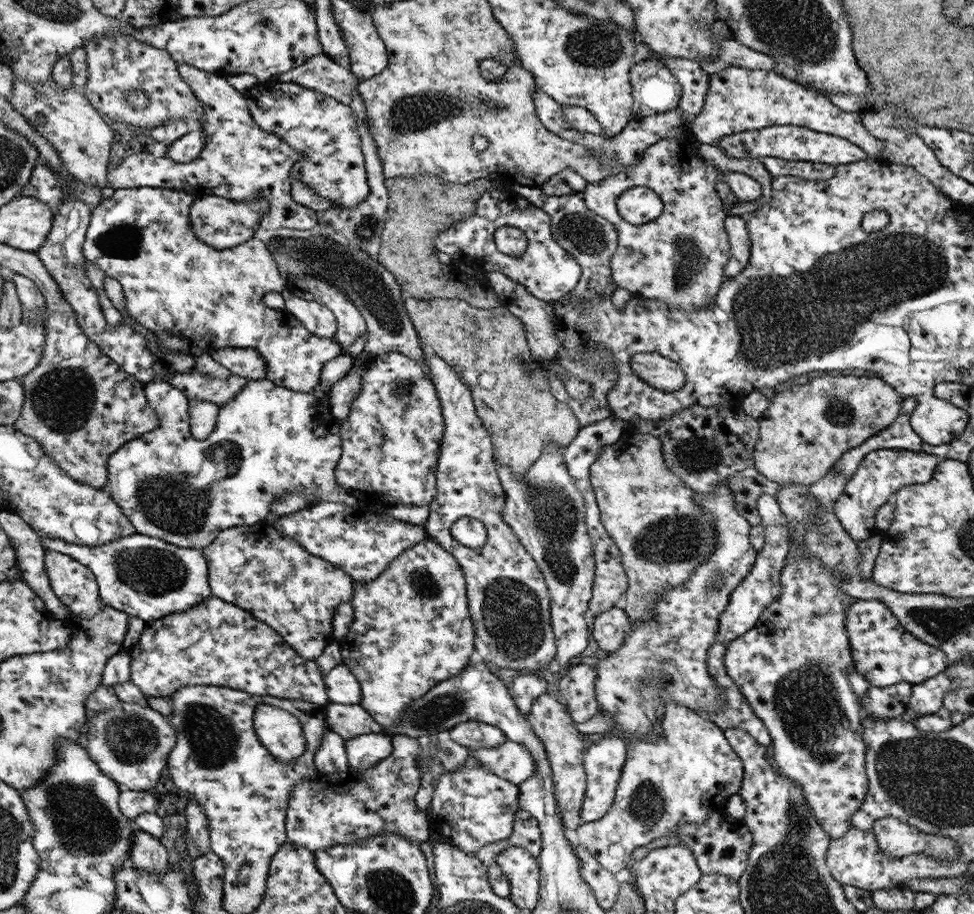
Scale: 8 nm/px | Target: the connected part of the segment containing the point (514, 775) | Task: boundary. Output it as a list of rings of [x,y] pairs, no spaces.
[[[506,741],[496,748],[468,749],[469,756],[478,757],[490,773],[498,774],[519,786],[534,772],[538,772],[536,757],[517,741]]]

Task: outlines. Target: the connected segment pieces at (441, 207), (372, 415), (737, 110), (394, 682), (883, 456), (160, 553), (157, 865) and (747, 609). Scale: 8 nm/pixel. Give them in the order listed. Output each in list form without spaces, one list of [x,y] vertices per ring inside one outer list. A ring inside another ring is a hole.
[[[434,175],[395,176],[387,178],[385,185],[388,191],[389,203],[385,214],[385,225],[381,234],[381,245],[377,260],[385,265],[400,283],[403,293],[418,300],[460,298],[469,301],[474,308],[494,308],[498,304],[498,295],[494,289],[482,290],[480,284],[460,284],[452,265],[442,264],[437,255],[435,239],[440,232],[452,228],[459,220],[468,220],[477,210],[477,200],[491,189],[498,186],[498,182],[488,179],[478,179],[472,183],[459,185],[449,183]]]
[[[389,352],[371,360],[365,381],[361,394],[353,400],[348,418],[343,419],[340,426],[342,451],[336,472],[337,483],[362,505],[429,506],[437,497],[437,464],[445,429],[436,385],[421,365],[400,352]]]
[[[730,65],[711,76],[711,87],[704,108],[690,124],[690,129],[699,143],[714,145],[722,137],[744,131],[760,130],[772,125],[800,126],[848,140],[868,153],[868,157],[878,158],[884,149],[884,142],[876,140],[862,121],[862,112],[846,112],[822,92],[802,88],[772,71]]]
[[[426,537],[418,544],[410,547],[410,552],[401,552],[401,554],[402,556],[398,556],[398,560],[394,560],[394,564],[390,564],[390,568],[386,568],[386,572],[381,572],[382,576],[378,575],[376,579],[370,582],[354,582],[353,598],[350,602],[353,608],[354,622],[352,622],[350,632],[346,634],[346,637],[339,640],[343,664],[350,669],[350,672],[355,674],[361,683],[363,698],[360,705],[366,709],[366,712],[372,713],[373,719],[378,721],[382,728],[385,728],[385,732],[397,732],[405,708],[410,703],[422,698],[430,688],[436,687],[438,683],[460,675],[462,670],[465,670],[468,666],[470,658],[476,657],[474,648],[476,631],[467,605],[469,601],[465,589],[467,583],[465,582],[465,571],[462,570],[460,562],[444,545],[438,544],[437,540],[430,537]]]
[[[880,449],[869,452],[845,482],[844,492],[834,502],[834,511],[847,535],[855,541],[866,540],[877,530],[875,517],[878,510],[892,500],[900,488],[911,484],[924,484],[930,480],[940,458],[925,452],[898,449]]]
[[[139,533],[102,546],[70,544],[56,537],[40,540],[44,550],[68,555],[88,567],[96,577],[100,598],[105,604],[121,609],[130,617],[154,622],[161,616],[190,611],[213,595],[208,558],[199,549],[182,548]]]
[[[134,830],[132,855],[129,856],[132,865],[151,873],[169,871],[168,852],[160,843],[158,837],[147,832]]]
[[[769,494],[758,496],[758,512],[761,526],[764,528],[765,543],[758,551],[754,568],[749,575],[736,587],[729,596],[727,607],[721,612],[721,631],[717,642],[729,643],[731,640],[748,633],[754,624],[758,623],[758,617],[770,603],[774,602],[781,594],[779,590],[781,570],[786,566],[789,550],[791,548],[790,535],[787,529],[787,520],[778,505],[777,500]]]

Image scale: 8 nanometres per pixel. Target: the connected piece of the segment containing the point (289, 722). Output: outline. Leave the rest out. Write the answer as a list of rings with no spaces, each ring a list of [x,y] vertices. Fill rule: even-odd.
[[[261,704],[256,710],[254,727],[277,760],[291,762],[304,754],[305,736],[299,718],[283,708]]]

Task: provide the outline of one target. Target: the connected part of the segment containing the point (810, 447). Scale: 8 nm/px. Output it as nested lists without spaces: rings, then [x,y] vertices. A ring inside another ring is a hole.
[[[823,375],[807,384],[776,389],[768,408],[758,419],[759,439],[753,452],[755,467],[762,476],[780,485],[811,485],[832,469],[847,450],[888,428],[900,414],[902,403],[903,398],[885,380],[866,375]]]

